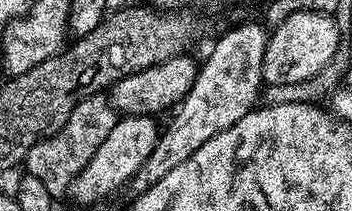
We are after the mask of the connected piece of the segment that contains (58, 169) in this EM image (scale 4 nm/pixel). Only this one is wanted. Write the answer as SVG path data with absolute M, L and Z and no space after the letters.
M105 96L85 97L72 111L72 115L68 115L68 123L64 123L56 135L45 137L36 143L36 147L32 147L32 151L28 151L24 162L25 172L40 179L53 195L59 195L65 189L67 192L92 155L96 155L96 147L108 139L108 131L112 131L118 119L115 106Z

